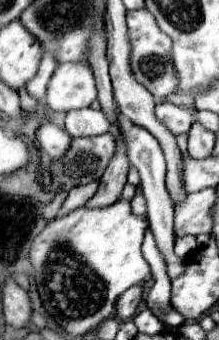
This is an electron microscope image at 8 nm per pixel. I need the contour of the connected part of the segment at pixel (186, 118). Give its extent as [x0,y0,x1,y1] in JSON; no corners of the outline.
[156,102,196,134]

